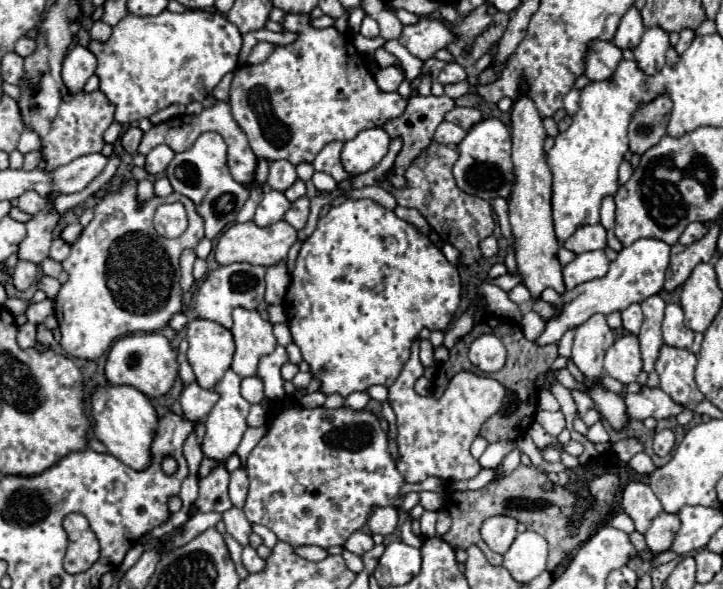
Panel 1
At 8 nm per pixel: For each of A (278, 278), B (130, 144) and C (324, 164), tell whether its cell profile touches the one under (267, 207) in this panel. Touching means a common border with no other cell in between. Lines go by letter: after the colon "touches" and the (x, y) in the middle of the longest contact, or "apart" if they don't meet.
A: apart
B: apart
C: apart

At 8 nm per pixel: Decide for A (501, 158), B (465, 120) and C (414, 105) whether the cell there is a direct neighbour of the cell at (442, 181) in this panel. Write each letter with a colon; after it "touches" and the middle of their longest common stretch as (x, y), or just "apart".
A: touches (459, 187)
B: apart
C: touches (404, 172)

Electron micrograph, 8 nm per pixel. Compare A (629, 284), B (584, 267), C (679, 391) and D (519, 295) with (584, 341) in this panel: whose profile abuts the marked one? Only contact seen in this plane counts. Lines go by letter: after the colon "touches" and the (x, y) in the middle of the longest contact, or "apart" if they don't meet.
A: touches (592, 315)
B: apart
C: apart
D: apart

